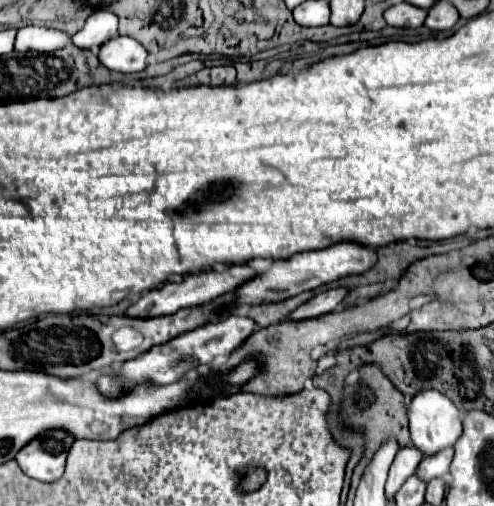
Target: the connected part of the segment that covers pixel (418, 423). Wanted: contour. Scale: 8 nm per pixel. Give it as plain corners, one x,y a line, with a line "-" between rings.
421,390
419,394
415,394
415,398
411,398
407,406
407,418
413,444
421,448
425,454
435,454
447,446
455,446
463,430
459,408
439,390

